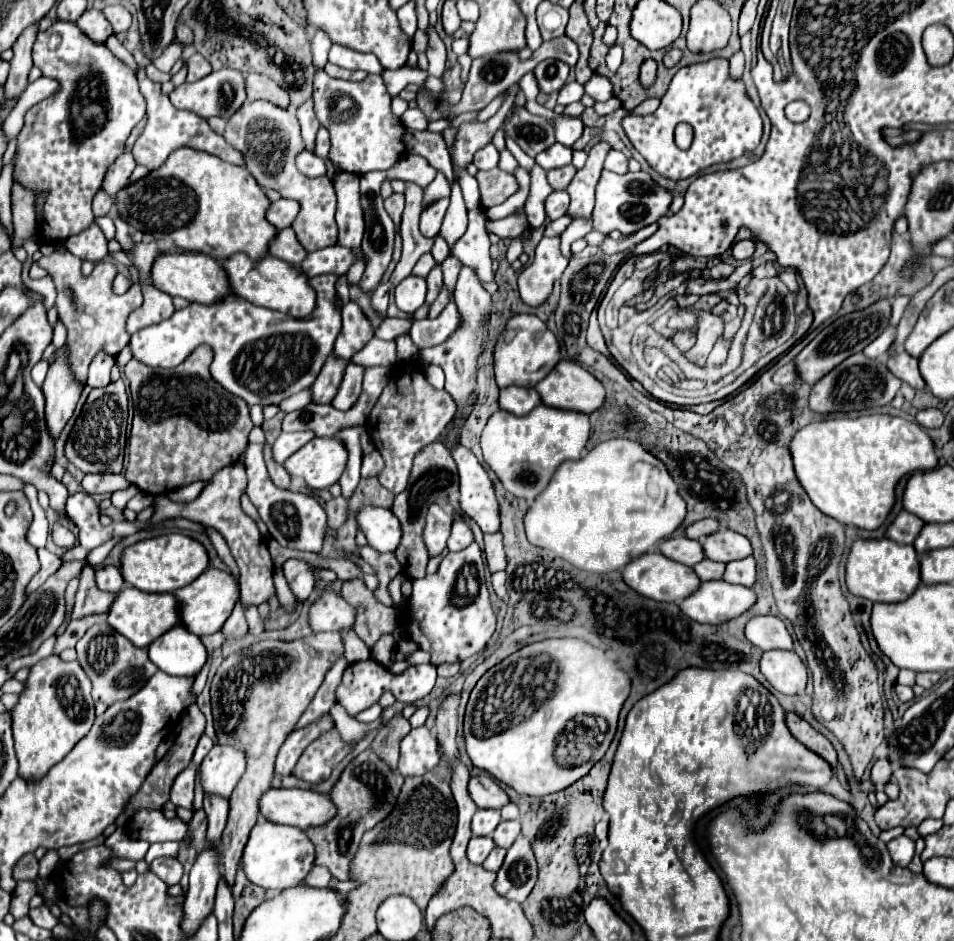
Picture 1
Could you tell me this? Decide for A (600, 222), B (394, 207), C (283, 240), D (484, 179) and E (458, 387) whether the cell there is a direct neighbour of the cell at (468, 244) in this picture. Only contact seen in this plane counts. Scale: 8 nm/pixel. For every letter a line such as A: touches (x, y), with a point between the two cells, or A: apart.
A: apart
B: apart
C: apart
D: touches (479, 192)
E: touches (475, 269)

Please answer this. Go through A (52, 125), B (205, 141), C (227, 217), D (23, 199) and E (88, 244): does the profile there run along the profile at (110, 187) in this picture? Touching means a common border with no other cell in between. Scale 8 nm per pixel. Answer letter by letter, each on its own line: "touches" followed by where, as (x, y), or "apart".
A: touches (107, 169)
B: touches (133, 158)
C: touches (121, 190)
D: apart
E: apart

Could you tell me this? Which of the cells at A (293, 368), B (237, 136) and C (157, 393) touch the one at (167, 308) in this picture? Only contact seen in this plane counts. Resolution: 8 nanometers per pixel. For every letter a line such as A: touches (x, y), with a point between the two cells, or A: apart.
A: touches (153, 324)
B: apart
C: apart

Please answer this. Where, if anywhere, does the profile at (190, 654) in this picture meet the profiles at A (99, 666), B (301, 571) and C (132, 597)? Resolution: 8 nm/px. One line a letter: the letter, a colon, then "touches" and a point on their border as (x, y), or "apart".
A: touches (150, 659)
B: apart
C: touches (163, 633)

